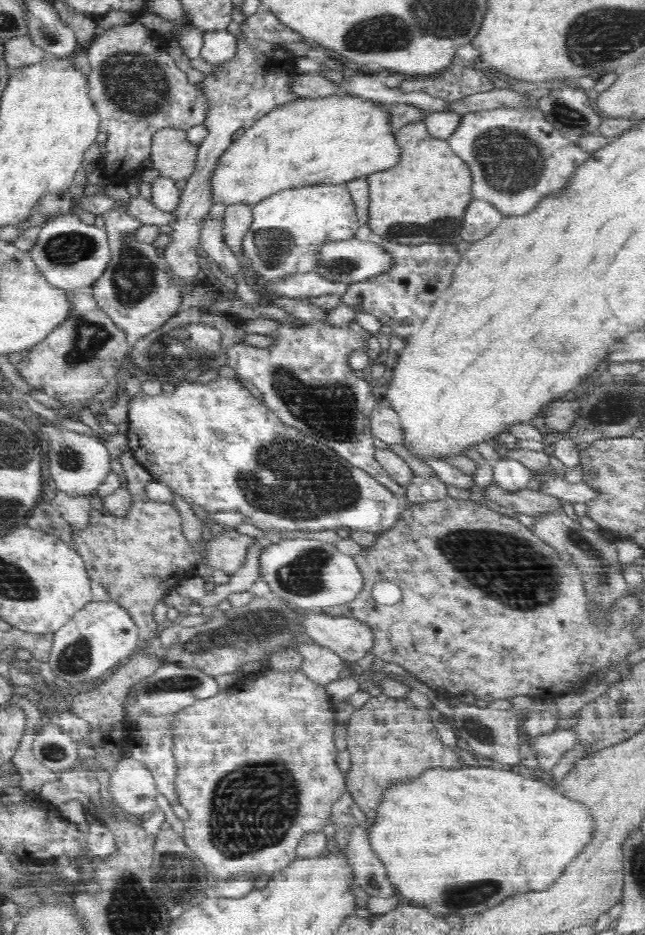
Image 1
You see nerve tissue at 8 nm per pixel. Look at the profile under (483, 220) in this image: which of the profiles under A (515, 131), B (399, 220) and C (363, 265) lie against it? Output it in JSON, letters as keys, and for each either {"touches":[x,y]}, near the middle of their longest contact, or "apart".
{"A":{"touches":[492,204]},"B":{"touches":[463,217]},"C":"apart"}

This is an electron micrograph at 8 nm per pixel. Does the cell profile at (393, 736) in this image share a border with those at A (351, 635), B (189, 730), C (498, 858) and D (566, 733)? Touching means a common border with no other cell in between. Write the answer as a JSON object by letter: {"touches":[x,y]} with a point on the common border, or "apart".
{"A":"apart","B":{"touches":[344,781]},"C":{"touches":[408,780]},"D":"apart"}

